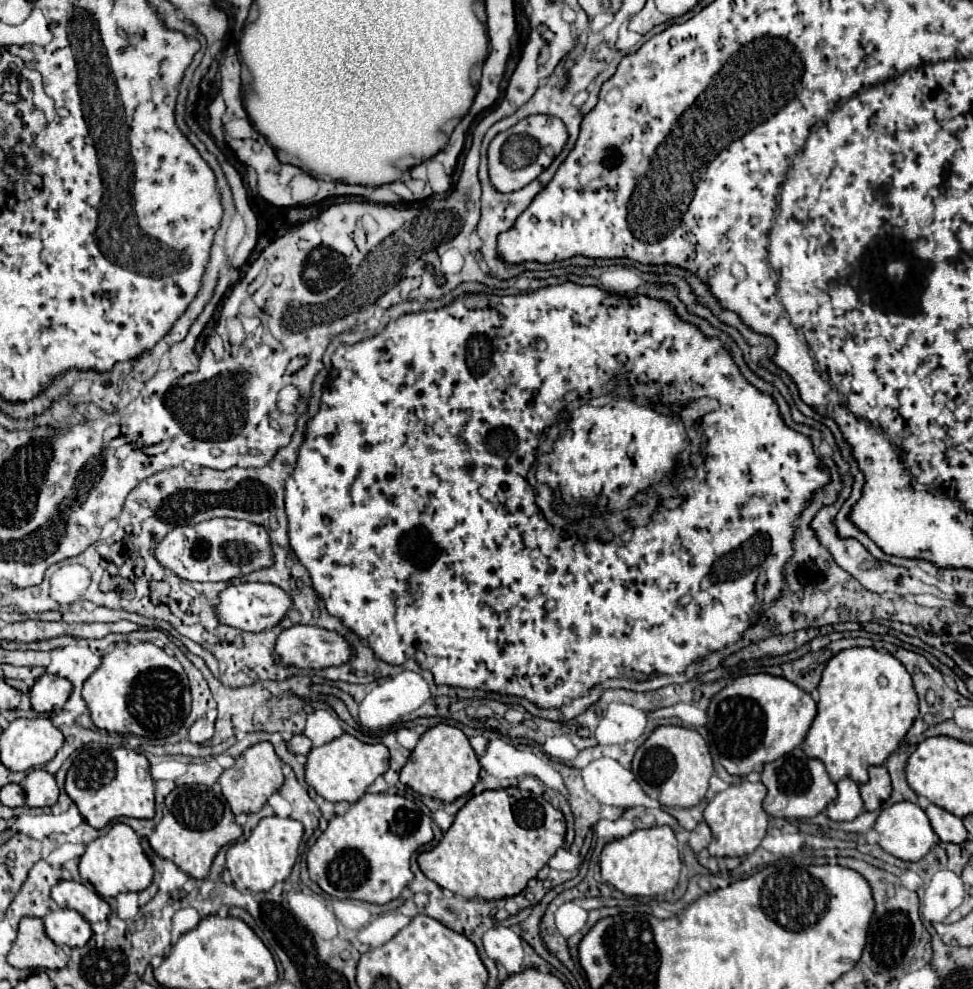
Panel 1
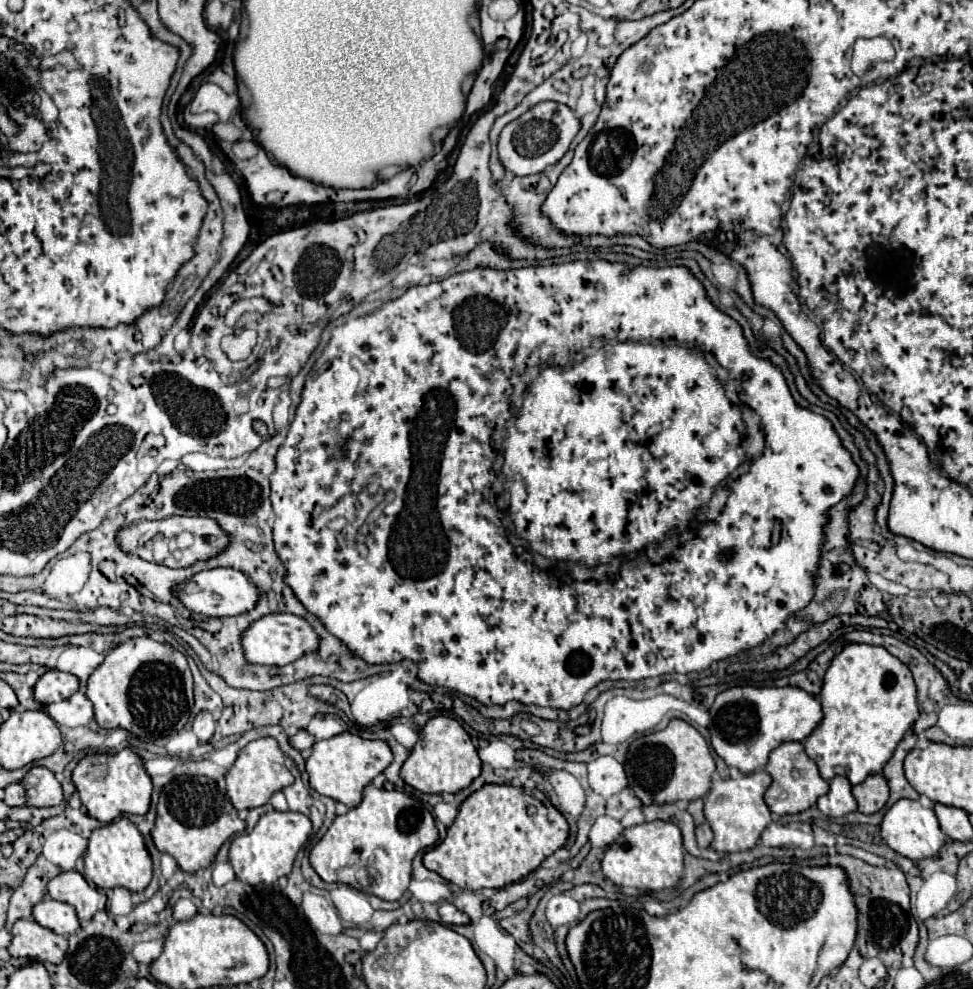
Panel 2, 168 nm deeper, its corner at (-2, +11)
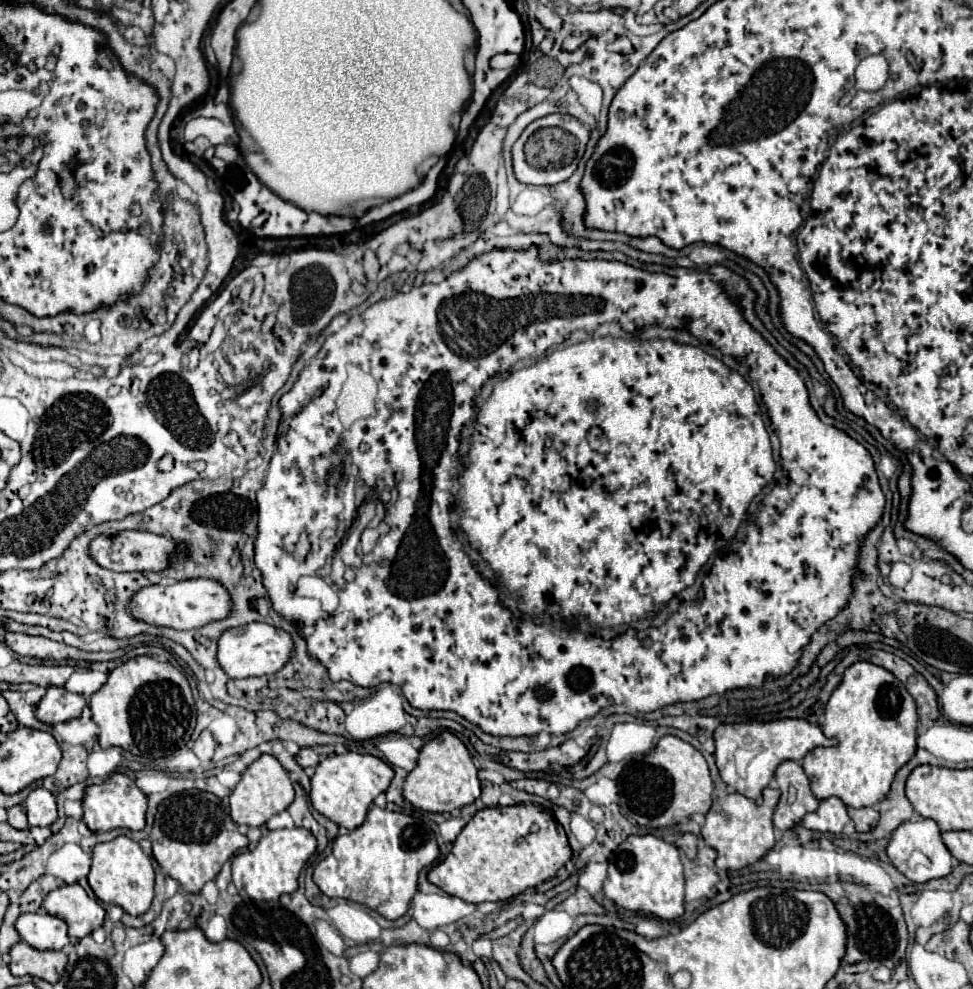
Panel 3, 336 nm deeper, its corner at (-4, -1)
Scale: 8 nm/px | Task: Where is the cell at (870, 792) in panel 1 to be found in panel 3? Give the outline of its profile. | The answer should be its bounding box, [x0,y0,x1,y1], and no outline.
[849,808,879,832]

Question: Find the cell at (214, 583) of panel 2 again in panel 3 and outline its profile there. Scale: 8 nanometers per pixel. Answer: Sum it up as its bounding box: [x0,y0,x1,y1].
[129,580,231,630]

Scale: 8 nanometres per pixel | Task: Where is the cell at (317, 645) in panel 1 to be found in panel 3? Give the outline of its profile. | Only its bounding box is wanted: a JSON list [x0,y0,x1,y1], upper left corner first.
[217,622,293,680]

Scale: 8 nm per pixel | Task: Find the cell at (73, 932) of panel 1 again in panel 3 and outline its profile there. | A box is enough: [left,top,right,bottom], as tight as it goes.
[15,910,69,950]

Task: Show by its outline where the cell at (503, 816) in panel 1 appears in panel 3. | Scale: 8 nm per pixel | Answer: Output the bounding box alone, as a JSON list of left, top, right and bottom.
[427,804,573,904]

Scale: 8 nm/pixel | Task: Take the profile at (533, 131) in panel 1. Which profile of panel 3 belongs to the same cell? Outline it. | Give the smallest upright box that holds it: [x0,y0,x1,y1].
[513,114,589,186]

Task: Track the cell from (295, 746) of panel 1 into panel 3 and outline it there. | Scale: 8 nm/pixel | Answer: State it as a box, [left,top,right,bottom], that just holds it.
[295,748,319,768]

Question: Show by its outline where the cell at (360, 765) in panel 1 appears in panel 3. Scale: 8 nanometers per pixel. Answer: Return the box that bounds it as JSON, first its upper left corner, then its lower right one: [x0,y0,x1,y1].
[311,754,393,830]

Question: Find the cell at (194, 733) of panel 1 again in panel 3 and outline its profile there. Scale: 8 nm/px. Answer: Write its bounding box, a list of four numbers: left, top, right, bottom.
[193,730,215,762]

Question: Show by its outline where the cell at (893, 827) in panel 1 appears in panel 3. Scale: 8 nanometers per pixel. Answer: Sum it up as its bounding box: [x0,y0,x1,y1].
[887,818,953,884]

